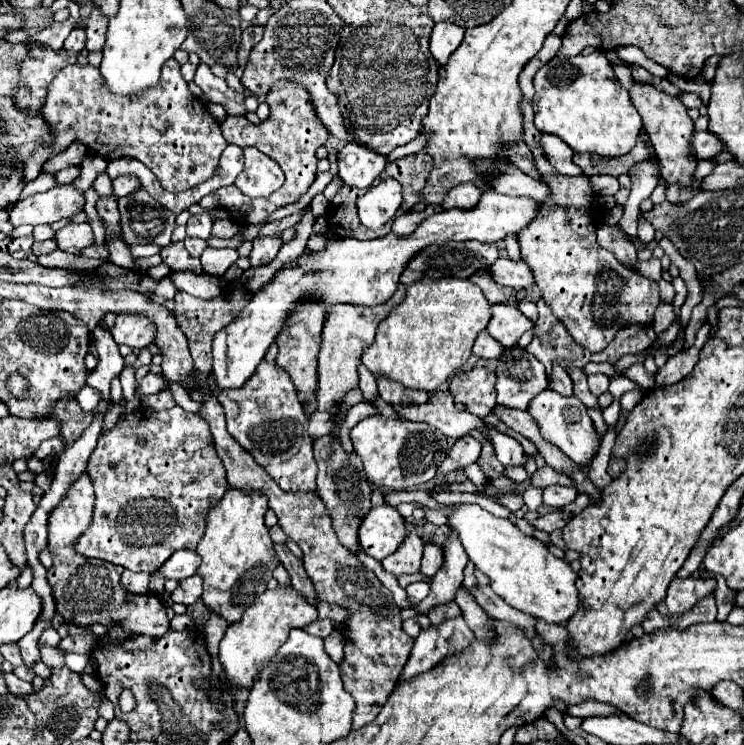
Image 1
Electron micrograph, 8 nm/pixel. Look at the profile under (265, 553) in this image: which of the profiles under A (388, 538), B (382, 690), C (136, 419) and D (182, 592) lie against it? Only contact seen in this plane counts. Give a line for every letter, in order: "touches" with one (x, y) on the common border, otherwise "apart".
A: apart
B: touches (251, 493)
C: touches (207, 516)
D: touches (202, 583)

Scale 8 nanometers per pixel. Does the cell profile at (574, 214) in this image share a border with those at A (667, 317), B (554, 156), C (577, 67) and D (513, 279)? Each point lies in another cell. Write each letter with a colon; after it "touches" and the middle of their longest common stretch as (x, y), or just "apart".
A: touches (654, 312)
B: touches (550, 163)
C: touches (533, 96)
D: touches (529, 269)

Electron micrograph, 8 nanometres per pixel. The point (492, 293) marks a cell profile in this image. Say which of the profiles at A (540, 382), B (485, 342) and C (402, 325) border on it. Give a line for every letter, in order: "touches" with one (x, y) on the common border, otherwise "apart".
A: apart
B: apart
C: touches (480, 290)

